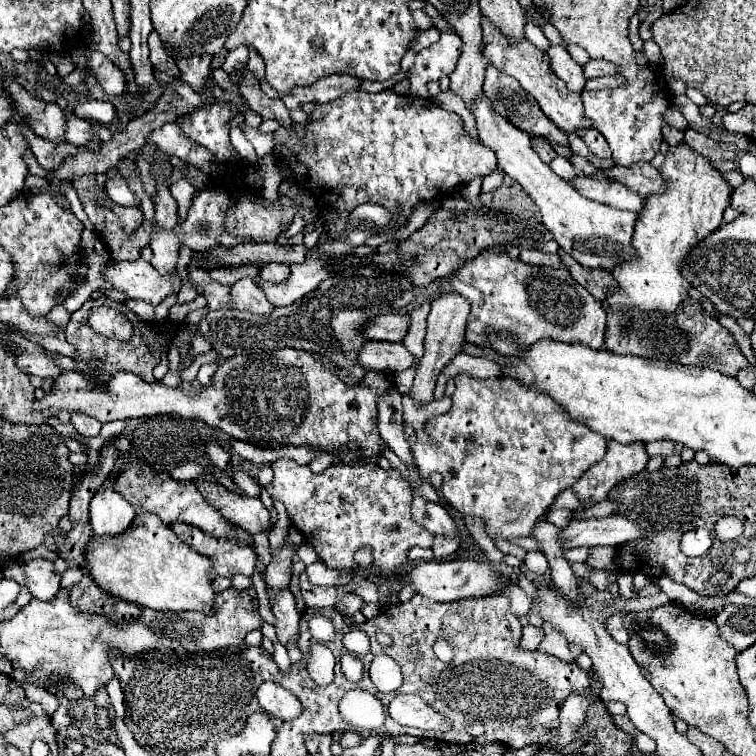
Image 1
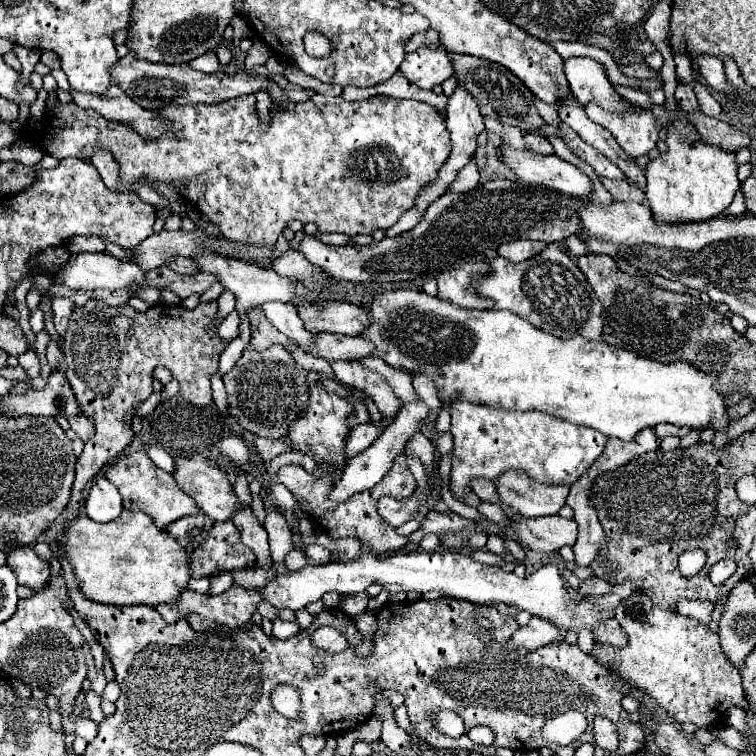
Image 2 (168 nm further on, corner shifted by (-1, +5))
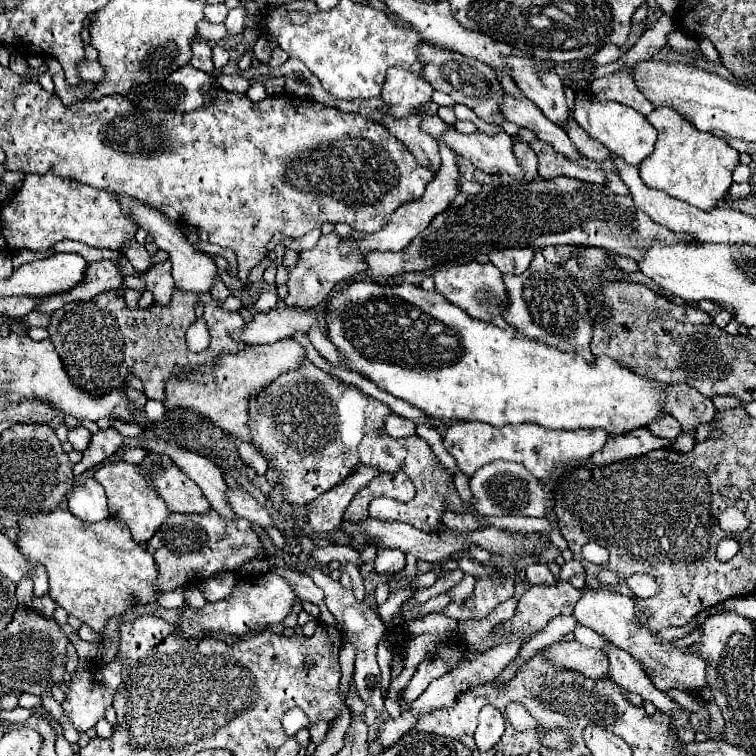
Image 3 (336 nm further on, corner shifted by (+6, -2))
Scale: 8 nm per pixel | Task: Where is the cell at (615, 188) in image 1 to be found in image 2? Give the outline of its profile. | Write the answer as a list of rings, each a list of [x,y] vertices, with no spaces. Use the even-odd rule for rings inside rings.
[[[500,145],[498,147],[498,159],[516,173],[516,177],[520,177],[526,183],[538,183],[538,185],[546,185],[550,189],[556,189],[560,193],[566,195],[574,195],[574,197],[590,197],[592,195],[592,181],[572,163],[560,159],[558,155],[534,155],[528,149],[514,149],[508,145]]]

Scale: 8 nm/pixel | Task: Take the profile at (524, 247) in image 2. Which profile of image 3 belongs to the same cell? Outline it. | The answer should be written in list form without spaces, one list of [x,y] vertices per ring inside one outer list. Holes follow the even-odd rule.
[[[507,248],[507,250],[493,250],[489,260],[503,272],[503,274],[521,274],[529,268],[533,260],[533,248]]]

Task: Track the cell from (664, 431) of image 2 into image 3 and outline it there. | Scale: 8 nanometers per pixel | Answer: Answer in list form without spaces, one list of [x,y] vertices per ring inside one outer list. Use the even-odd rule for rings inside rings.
[[[663,414],[657,422],[651,422],[647,428],[649,428],[655,436],[667,438],[667,440],[675,440],[679,434],[683,434],[681,424],[679,424],[673,416],[669,416],[669,414]]]

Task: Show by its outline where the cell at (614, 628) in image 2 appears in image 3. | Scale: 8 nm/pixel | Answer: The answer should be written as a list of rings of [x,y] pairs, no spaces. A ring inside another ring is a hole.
[[[611,642],[605,644],[605,654],[611,662],[609,672],[611,672],[611,680],[617,682],[621,688],[625,688],[627,692],[637,692],[643,700],[651,702],[653,706],[657,706],[661,712],[677,712],[681,710],[681,706],[677,702],[673,702],[667,694],[659,692],[651,680],[647,678],[647,674],[641,670],[641,666],[629,656],[629,652],[613,646]]]

